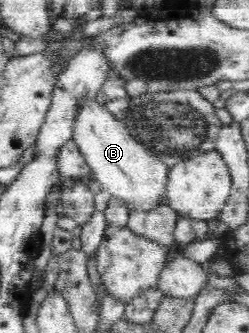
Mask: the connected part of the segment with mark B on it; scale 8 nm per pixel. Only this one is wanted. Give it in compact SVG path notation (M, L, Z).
M94 96L80 98L72 116L72 136L78 154L93 172L102 190L126 202L133 209L154 209L164 194L169 168L128 132L124 121L118 120Z

